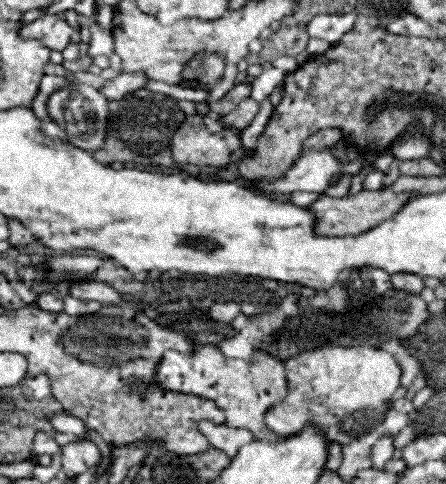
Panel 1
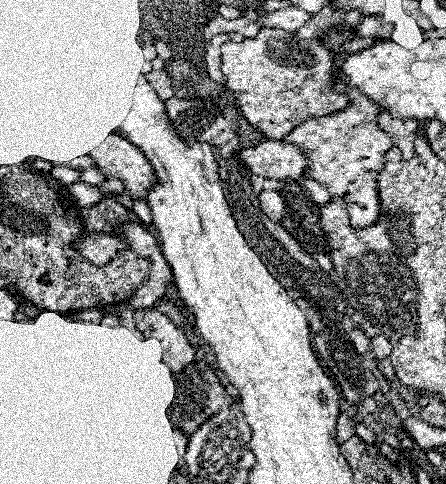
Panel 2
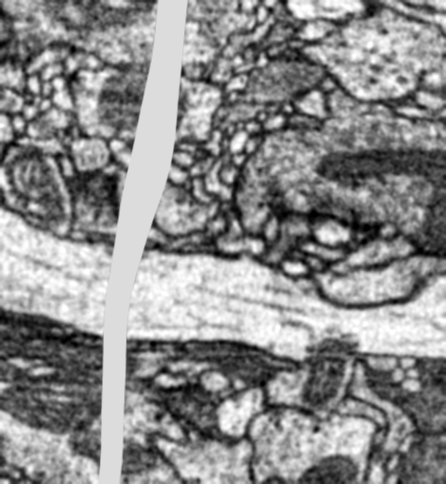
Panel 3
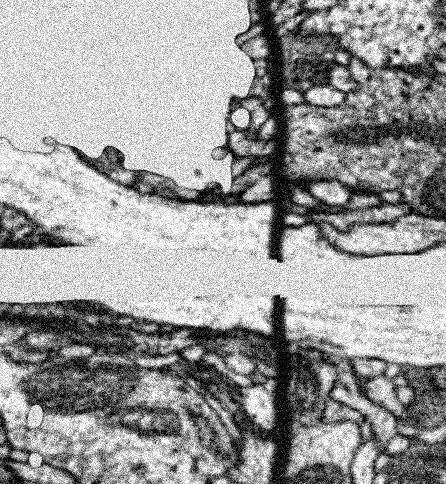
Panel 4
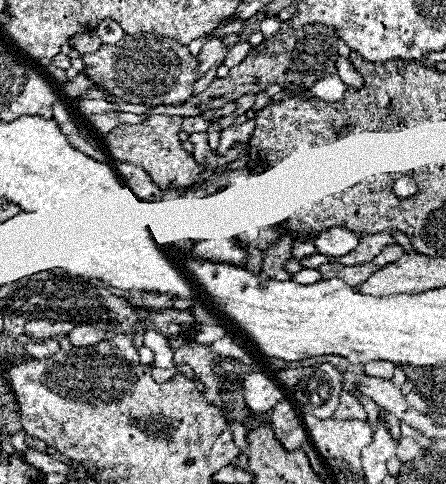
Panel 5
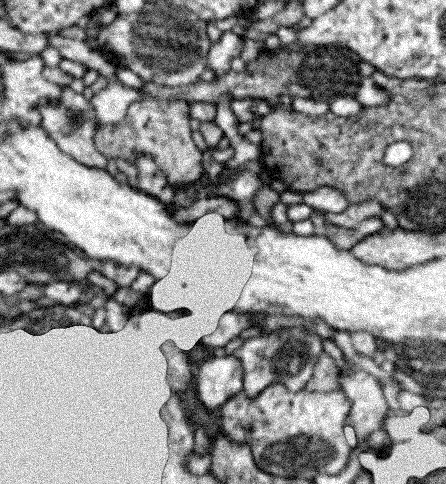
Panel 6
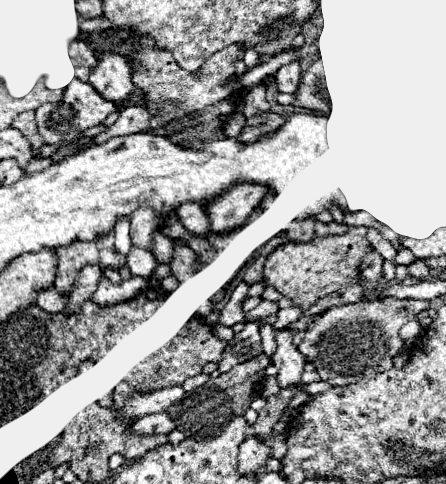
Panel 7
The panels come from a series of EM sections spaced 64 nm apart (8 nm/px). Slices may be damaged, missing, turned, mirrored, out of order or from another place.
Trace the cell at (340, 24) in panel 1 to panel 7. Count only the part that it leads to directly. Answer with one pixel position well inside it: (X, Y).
(154, 423)

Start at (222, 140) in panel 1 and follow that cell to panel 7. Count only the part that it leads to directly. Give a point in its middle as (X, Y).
(322, 267)

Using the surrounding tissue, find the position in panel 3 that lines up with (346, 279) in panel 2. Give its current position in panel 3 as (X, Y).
(89, 383)

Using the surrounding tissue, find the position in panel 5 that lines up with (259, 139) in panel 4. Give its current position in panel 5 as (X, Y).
(218, 143)

